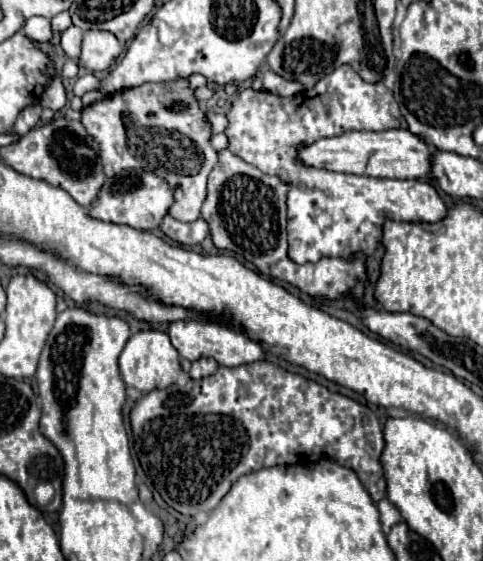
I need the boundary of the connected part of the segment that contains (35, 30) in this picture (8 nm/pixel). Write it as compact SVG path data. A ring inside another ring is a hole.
M28 17L24 21L24 33L30 39L38 39L38 41L48 41L52 37L52 27L50 21L46 17Z

